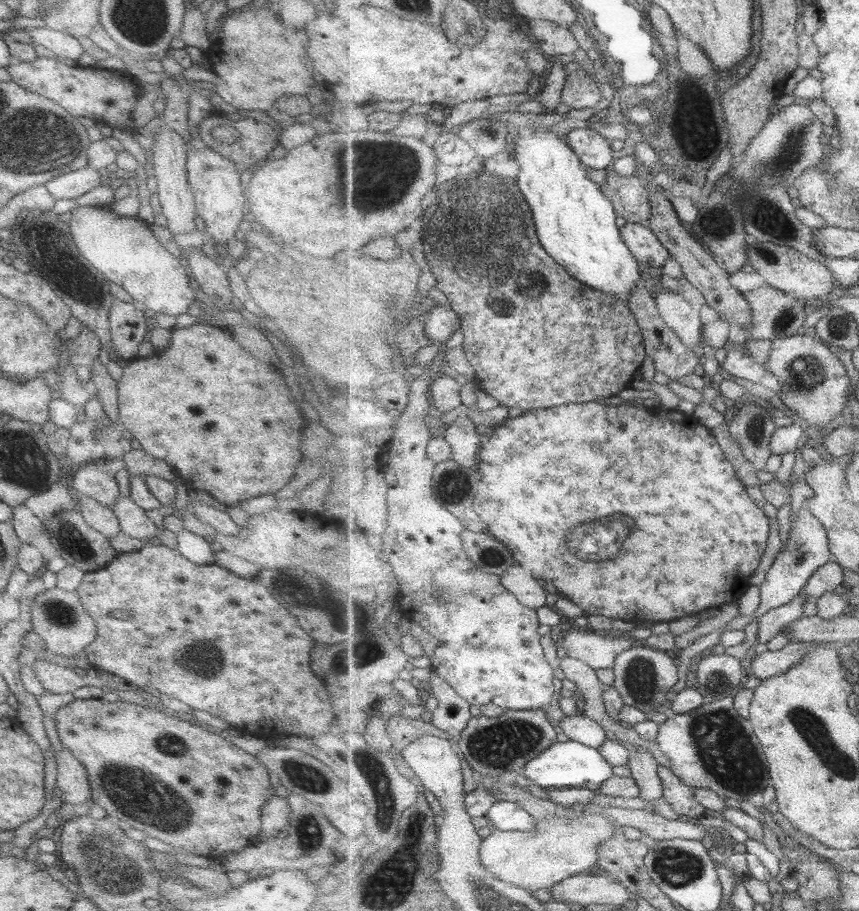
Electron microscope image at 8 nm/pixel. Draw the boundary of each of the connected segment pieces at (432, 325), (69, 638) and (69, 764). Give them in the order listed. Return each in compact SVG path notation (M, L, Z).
M437 305L429 313L425 333L429 335L431 342L436 345L445 344L453 332L461 329L462 316L450 305Z
M61 588L45 589L34 596L30 604L30 622L32 632L38 634L45 643L45 649L61 656L79 654L96 636L96 623L84 610L76 592L67 592Z
M63 746L56 756L55 786L61 791L61 802L73 806L85 803L91 796L85 767Z

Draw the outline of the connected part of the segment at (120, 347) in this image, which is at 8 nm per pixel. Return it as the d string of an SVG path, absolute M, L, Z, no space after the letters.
M115 299L109 309L108 322L110 340L116 354L123 359L138 358L137 344L145 340L147 332L143 311L135 309L132 303Z

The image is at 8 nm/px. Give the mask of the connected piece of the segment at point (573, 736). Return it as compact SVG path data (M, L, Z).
M578 713L558 721L558 729L571 740L598 749L607 740L607 731L589 716Z

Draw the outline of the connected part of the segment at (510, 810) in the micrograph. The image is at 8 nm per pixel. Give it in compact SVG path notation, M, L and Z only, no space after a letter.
M497 801L489 808L486 819L494 829L503 831L533 831L538 823L531 813L511 801Z

